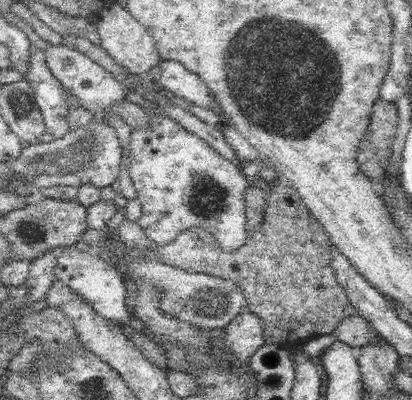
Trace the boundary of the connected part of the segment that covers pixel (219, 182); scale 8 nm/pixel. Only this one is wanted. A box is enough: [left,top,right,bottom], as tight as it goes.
[129,110,248,252]

